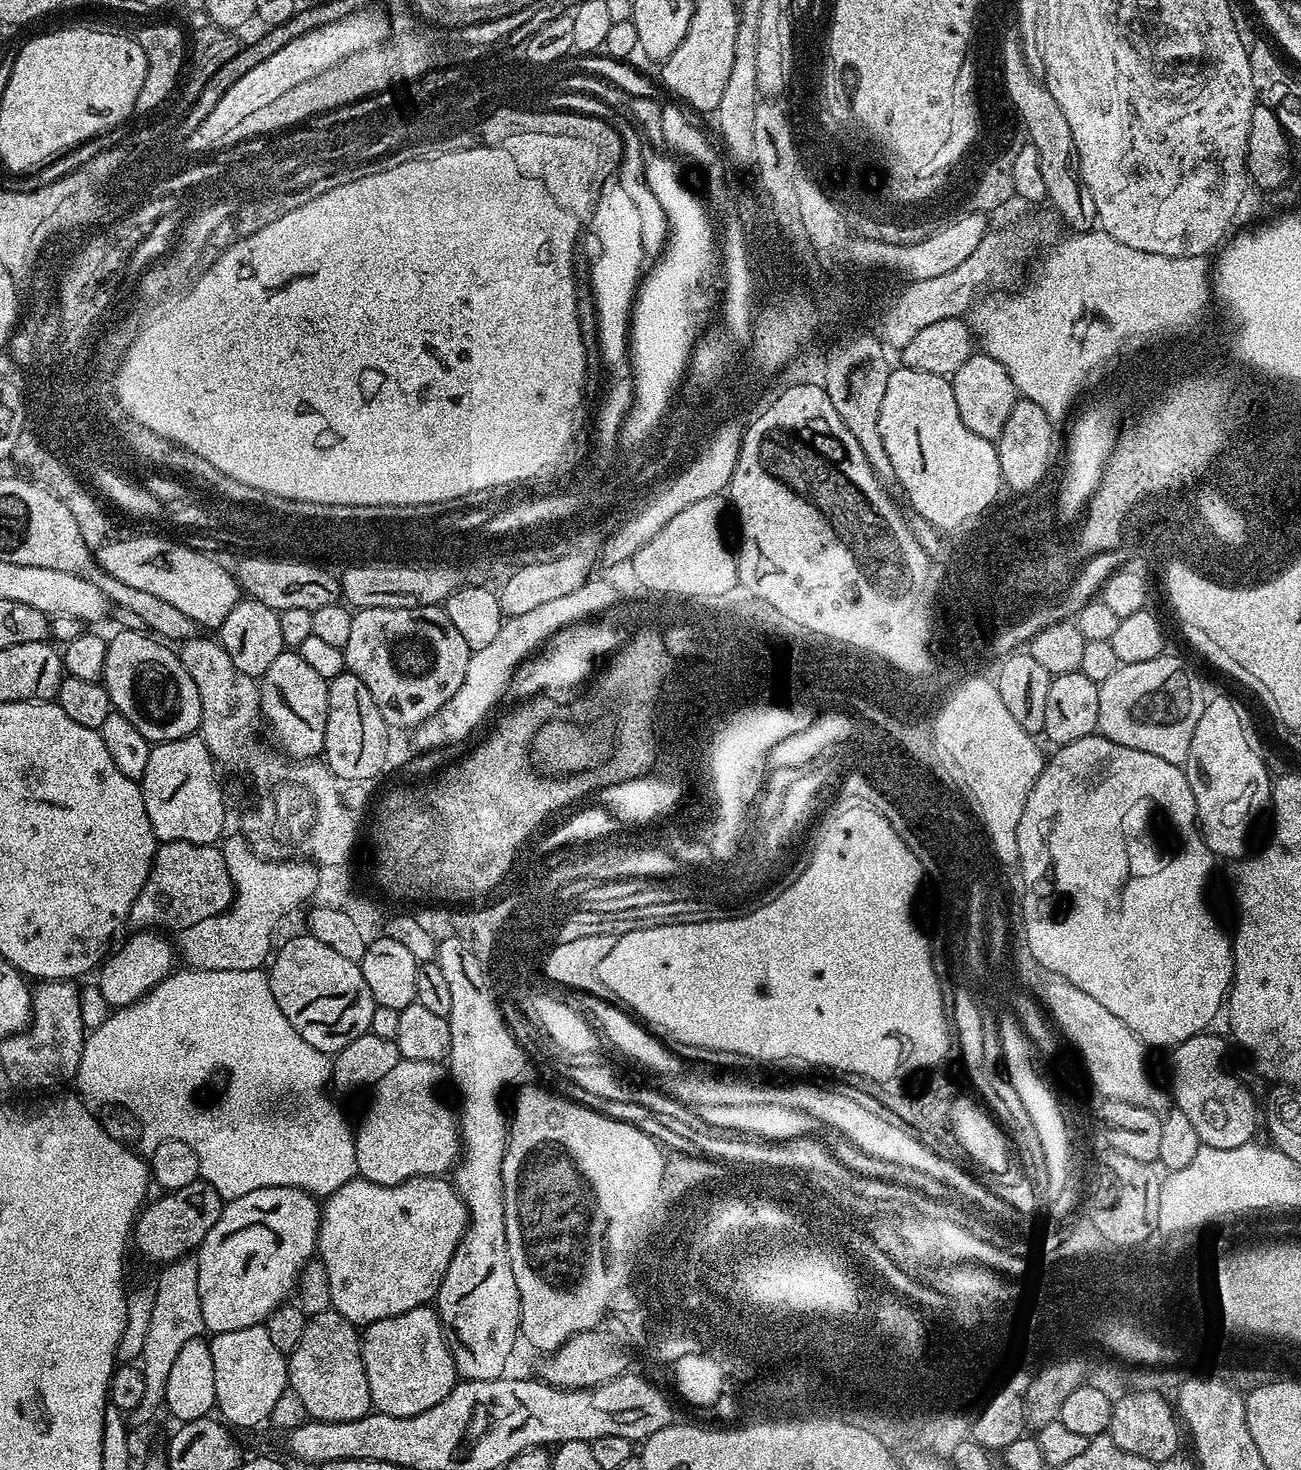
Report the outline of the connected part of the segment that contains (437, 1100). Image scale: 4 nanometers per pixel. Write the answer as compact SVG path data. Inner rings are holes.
M401 1058L398 1066L374 1085L372 1105L364 1116L360 1128L355 1129L356 1171L363 1179L378 1182L382 1186L394 1186L415 1176L439 1176L453 1171L462 1155L462 1141L458 1131L458 1116L448 1109L440 1097L440 1079L446 1076L446 1068L440 1062L414 1062Z

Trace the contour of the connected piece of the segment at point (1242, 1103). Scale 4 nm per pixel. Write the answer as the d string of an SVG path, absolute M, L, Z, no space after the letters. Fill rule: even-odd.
M1208 1030L1199 1032L1171 1049L1168 1076L1172 1079L1172 1100L1176 1103L1173 1105L1175 1111L1186 1114L1203 1147L1234 1150L1253 1143L1258 1104L1256 1108L1251 1090L1224 1065L1223 1038L1210 1033Z

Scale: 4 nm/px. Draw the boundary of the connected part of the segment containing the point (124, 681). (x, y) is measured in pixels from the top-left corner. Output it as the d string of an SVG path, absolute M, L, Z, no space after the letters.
M117 631L116 637L108 640L106 650L106 666L104 667L103 686L110 694L112 706L115 711L120 712L142 734L149 742L159 742L162 740L177 740L193 735L200 727L200 715L202 714L202 702L198 698L198 686L194 686L194 678L182 666L179 655L172 652L167 643L161 642L155 635L139 632Z

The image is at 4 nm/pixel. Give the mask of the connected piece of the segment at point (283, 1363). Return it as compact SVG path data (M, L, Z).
M264 1324L215 1333L208 1345L210 1358L214 1358L215 1411L219 1419L236 1430L267 1425L278 1398L289 1391L286 1353L274 1346Z

